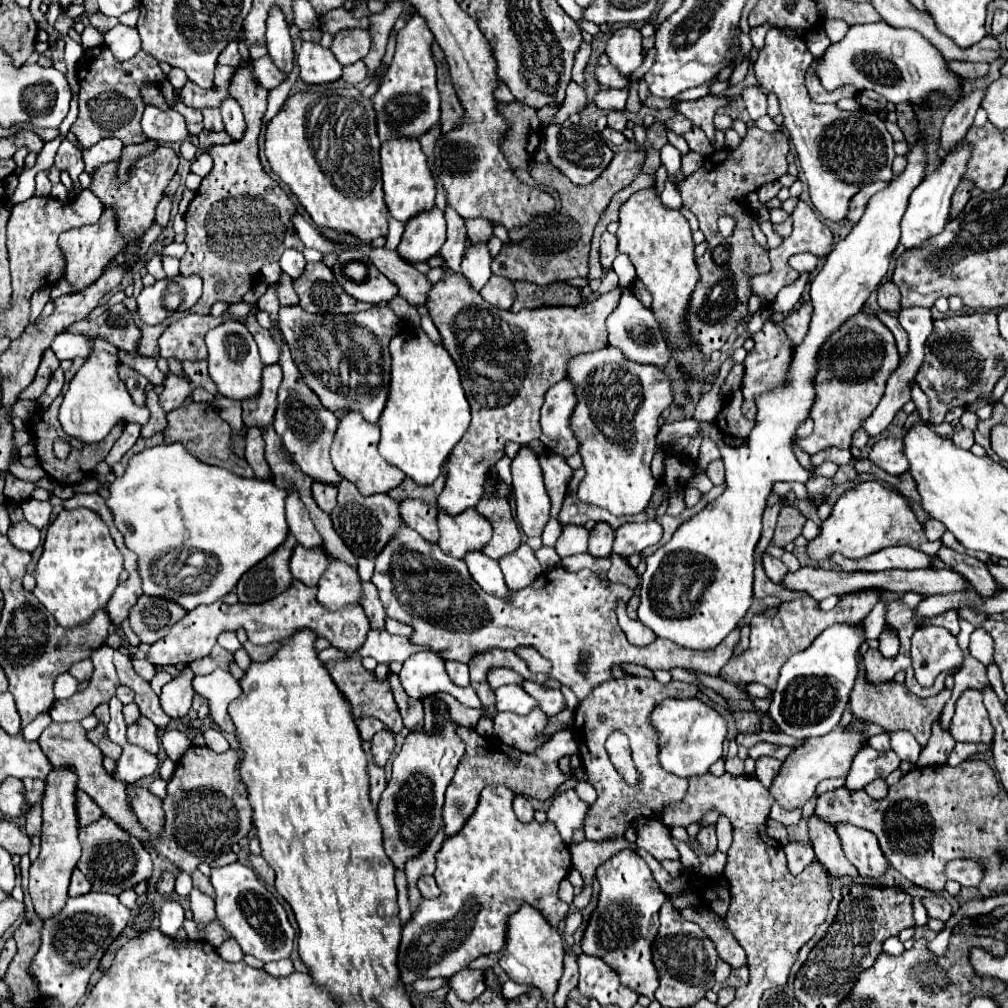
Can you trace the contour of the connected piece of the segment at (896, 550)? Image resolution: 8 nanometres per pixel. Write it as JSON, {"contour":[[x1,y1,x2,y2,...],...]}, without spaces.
{"contour":[[892,546,869,555,860,560,851,560,834,553,830,557,844,571,877,572,884,569,924,569,930,567,930,557,926,553,914,551,908,546]]}

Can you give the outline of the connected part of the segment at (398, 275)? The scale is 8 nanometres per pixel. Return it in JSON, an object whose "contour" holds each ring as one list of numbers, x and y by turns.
{"contour":[[368,245,360,247,372,263,400,289,398,295,404,297,414,307,424,307,428,301,428,291,432,289,432,283,422,275,416,267,408,265,404,259,398,257,396,251,386,249,370,249]]}

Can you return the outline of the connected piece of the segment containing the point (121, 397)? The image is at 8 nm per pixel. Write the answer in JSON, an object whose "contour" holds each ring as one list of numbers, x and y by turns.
{"contour":[[96,335,88,339,92,343,92,351,70,381,70,387,60,405,60,423,68,437,74,437,90,445,102,441,110,433,110,429,118,423,144,425,150,417,150,411,146,407,136,405,126,385,120,381,118,367,122,365,122,361,118,357,118,347]]}

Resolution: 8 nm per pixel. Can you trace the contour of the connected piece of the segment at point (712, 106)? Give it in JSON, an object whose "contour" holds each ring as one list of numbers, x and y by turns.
{"contour":[[706,95,702,99,696,99,696,101,684,101,684,103,678,103,678,111,682,115,686,115,694,125,698,125,700,129,704,129,704,133,708,135,712,147,716,145,716,139,714,139,714,133,716,133,716,127,712,123,714,115,716,115,716,109,722,107,722,105,728,105,728,99,726,97,716,97,716,95]]}

